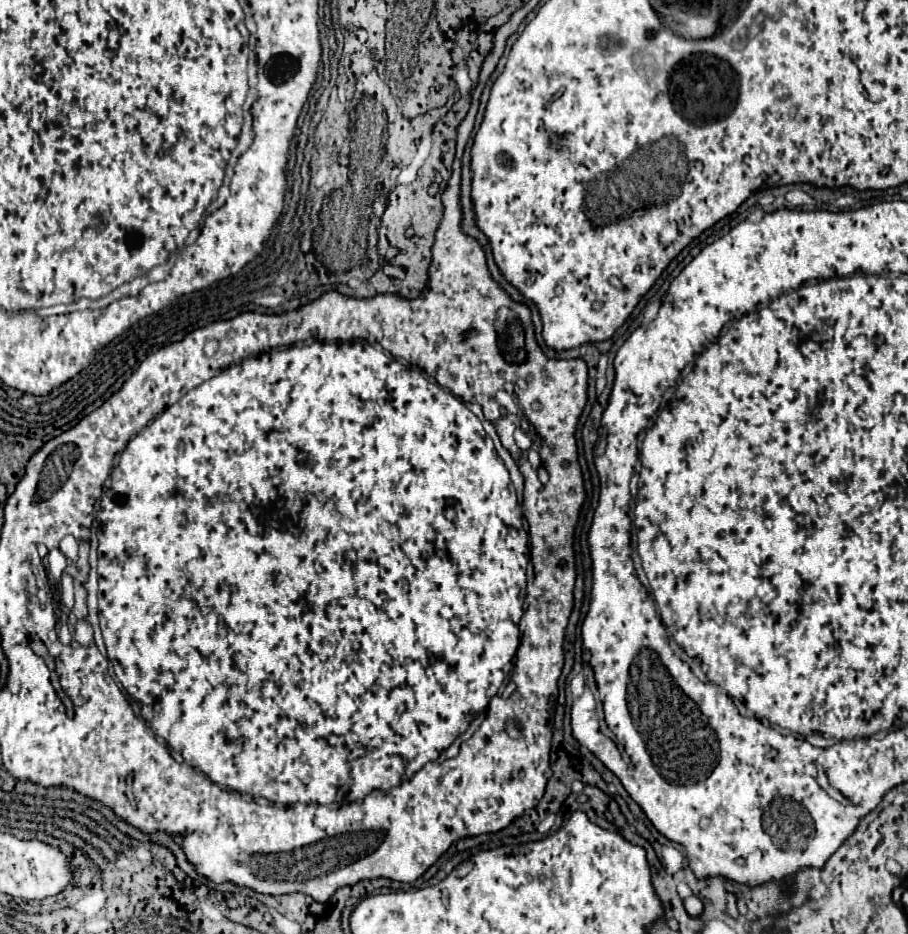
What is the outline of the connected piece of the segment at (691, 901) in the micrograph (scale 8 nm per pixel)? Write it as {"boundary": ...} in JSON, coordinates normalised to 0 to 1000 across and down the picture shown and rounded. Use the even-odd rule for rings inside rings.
{"boundary":[[[761,958],[752,965],[757,978],[763,982],[770,982],[774,978],[775,969],[768,958]]]}

